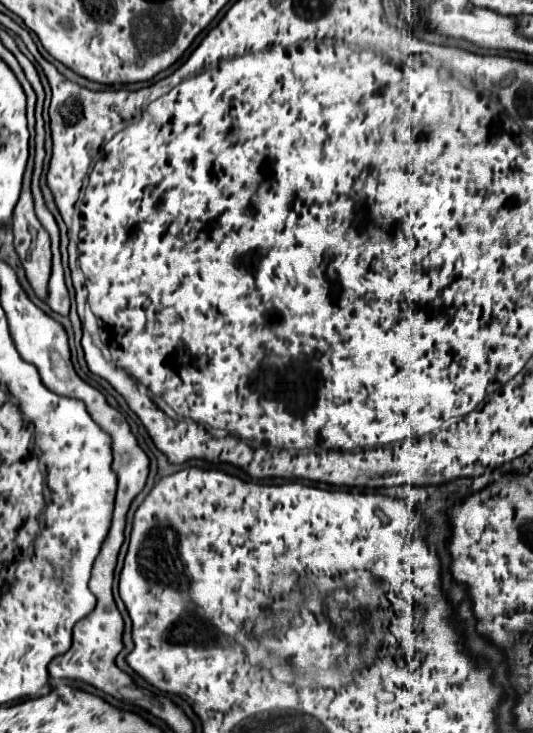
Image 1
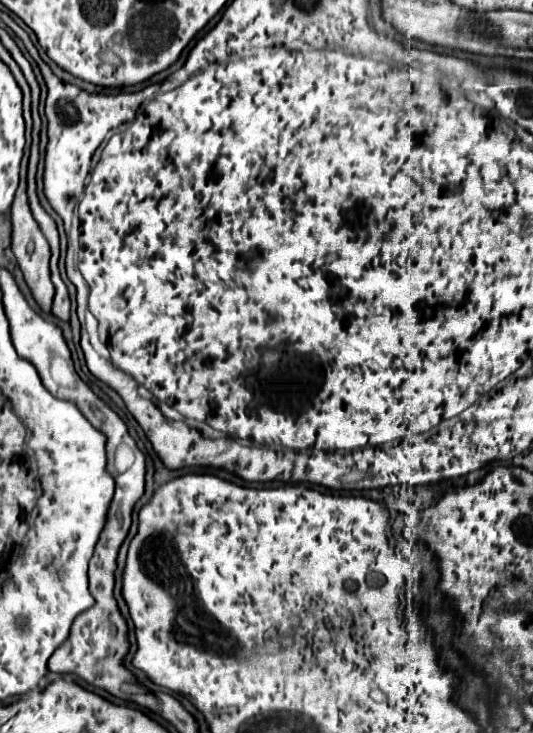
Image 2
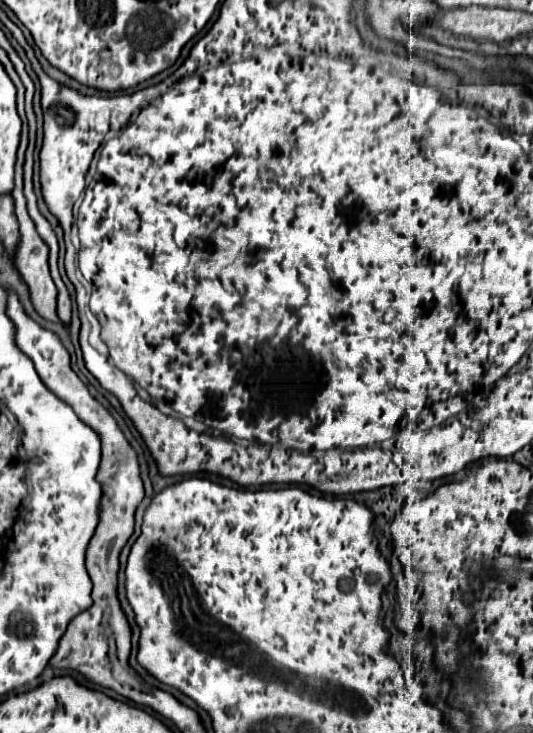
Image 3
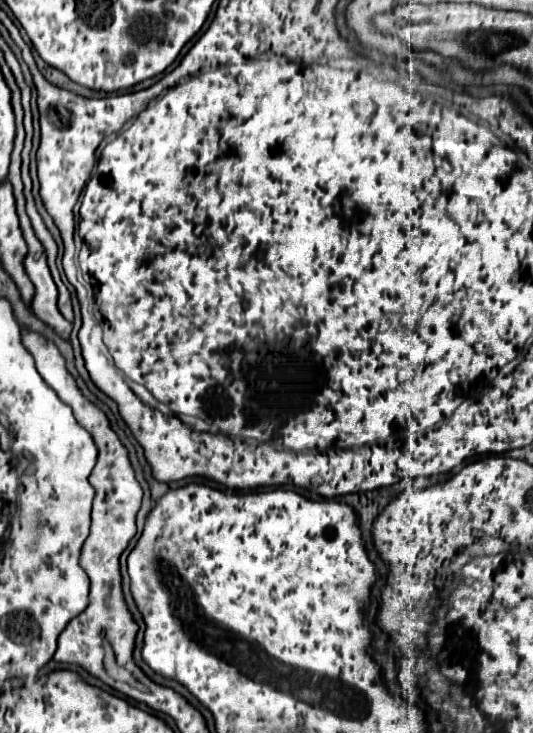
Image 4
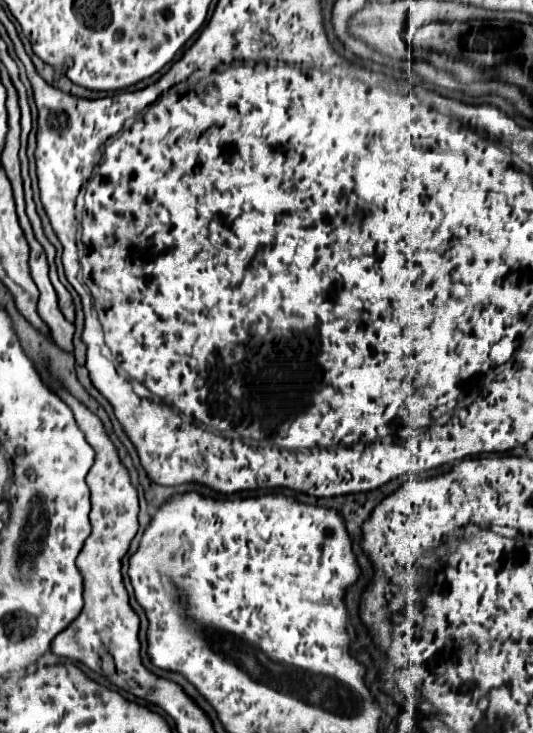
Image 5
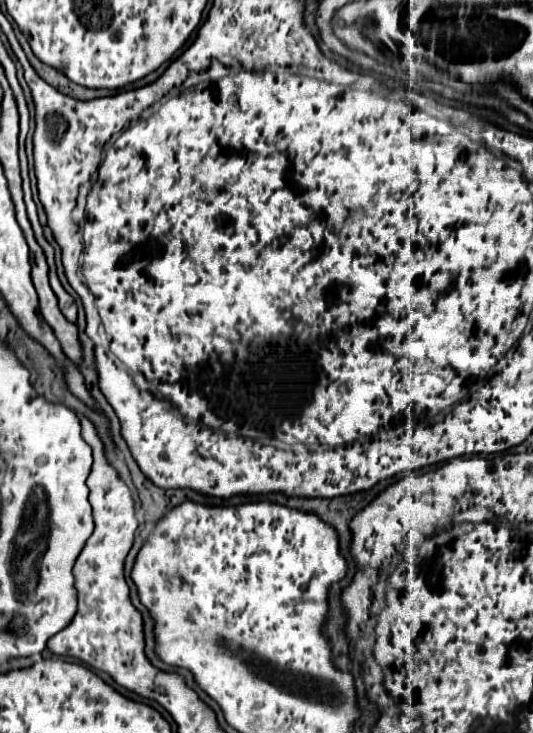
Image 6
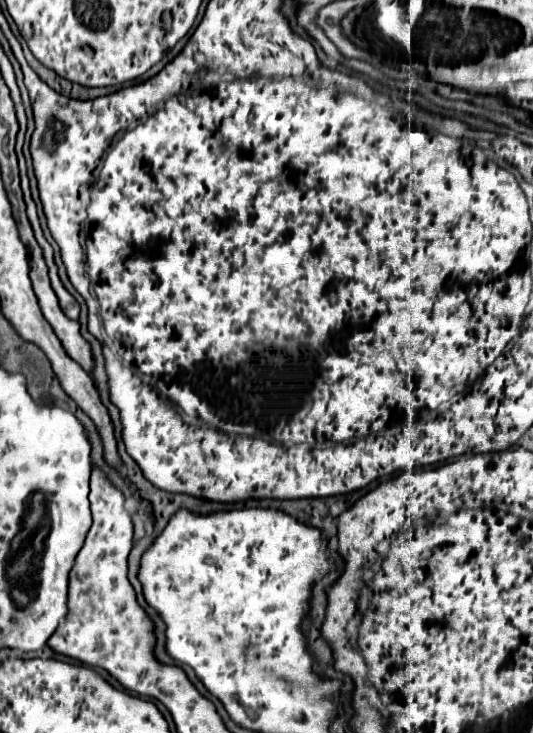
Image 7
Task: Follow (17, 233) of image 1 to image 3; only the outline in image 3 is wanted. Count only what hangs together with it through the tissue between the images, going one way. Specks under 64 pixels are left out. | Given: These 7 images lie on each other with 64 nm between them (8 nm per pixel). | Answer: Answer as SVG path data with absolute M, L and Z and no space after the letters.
M22 158L16 160L16 170L14 170L14 190L12 190L12 198L14 198L14 206L16 206L16 216L18 216L18 224L20 224L20 246L18 246L18 254L16 254L16 268L22 274L22 280L28 284L30 288L30 298L34 304L34 310L44 318L50 320L54 324L62 324L62 320L56 314L56 284L52 282L50 270L48 270L48 246L44 244L44 240L38 236L32 218L26 212L26 198L22 194Z

